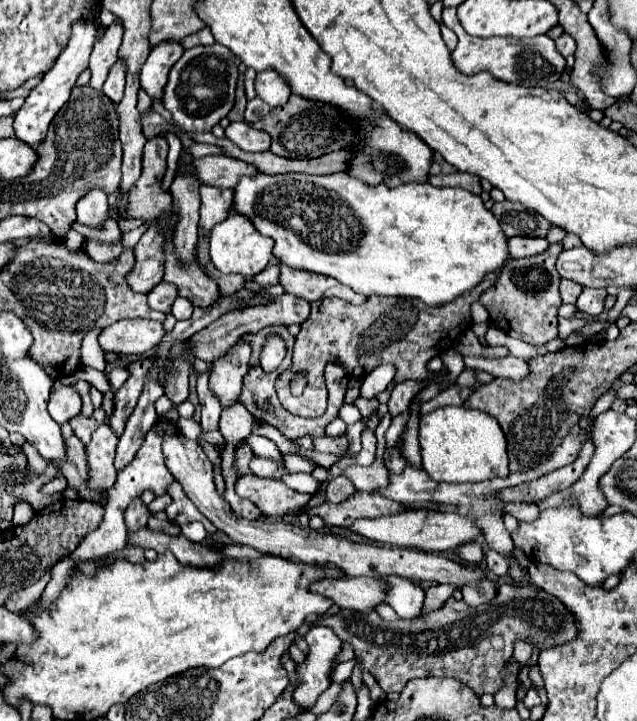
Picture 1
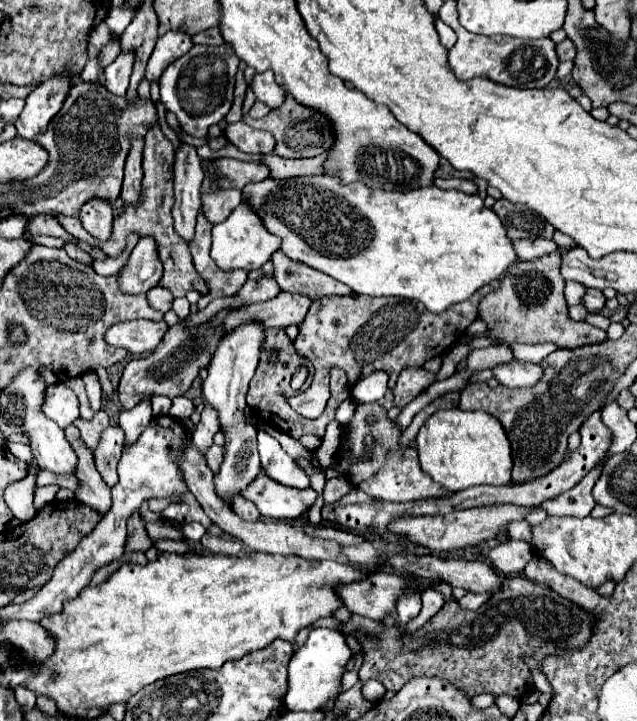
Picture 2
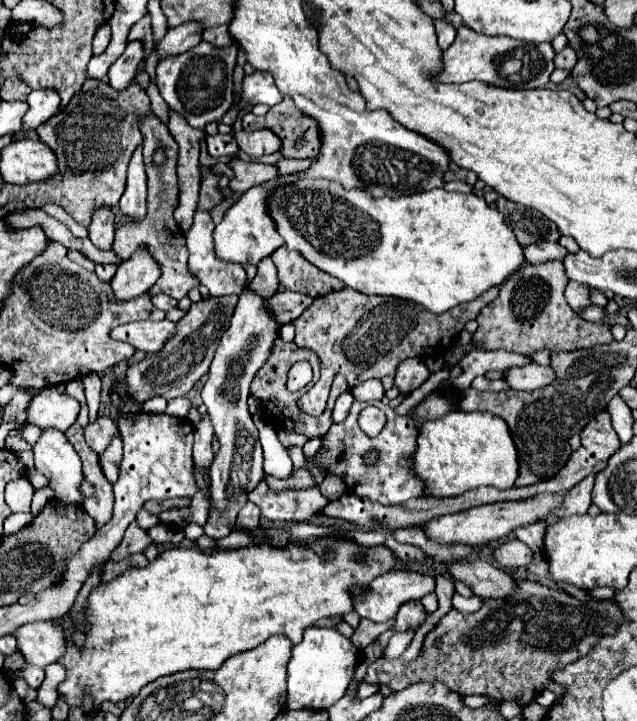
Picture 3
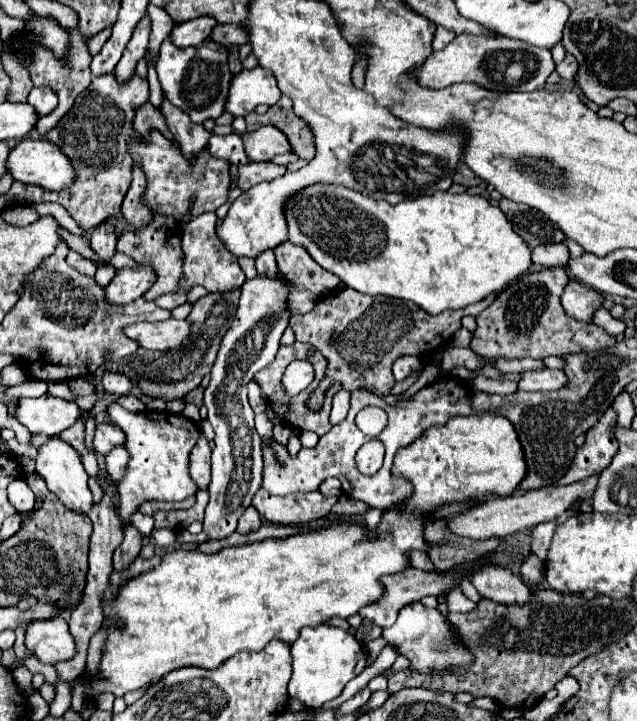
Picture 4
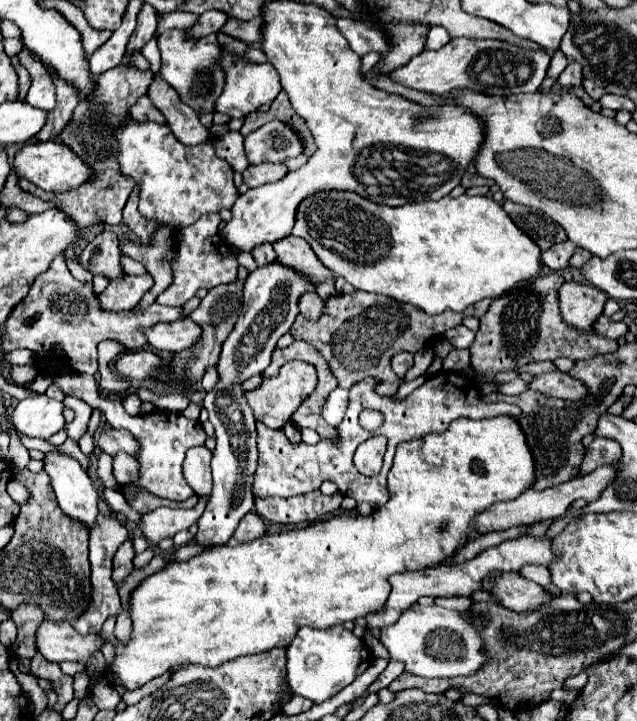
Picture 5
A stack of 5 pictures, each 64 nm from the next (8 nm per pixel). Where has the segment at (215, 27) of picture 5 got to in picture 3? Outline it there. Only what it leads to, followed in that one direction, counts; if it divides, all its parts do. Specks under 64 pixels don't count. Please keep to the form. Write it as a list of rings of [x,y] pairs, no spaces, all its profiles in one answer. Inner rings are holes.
[[[194,22],[170,28],[158,46],[160,58],[164,58],[168,54],[182,54],[182,52],[194,48],[196,44],[202,42],[202,32],[204,32],[204,26],[194,24]]]

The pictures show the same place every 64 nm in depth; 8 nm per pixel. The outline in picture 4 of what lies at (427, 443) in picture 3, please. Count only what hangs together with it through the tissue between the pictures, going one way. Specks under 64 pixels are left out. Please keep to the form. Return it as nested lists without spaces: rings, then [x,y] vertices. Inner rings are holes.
[[[480,414],[480,416],[454,416],[448,424],[444,424],[444,428],[428,428],[428,432],[424,432],[424,436],[420,436],[416,442],[412,442],[410,446],[404,446],[396,452],[394,458],[394,466],[392,466],[392,474],[394,476],[402,476],[412,484],[412,494],[404,500],[400,500],[398,504],[394,504],[392,508],[386,508],[382,512],[382,520],[378,524],[378,528],[372,532],[368,526],[362,524],[350,524],[350,522],[332,522],[328,526],[322,526],[318,530],[310,530],[310,532],[300,532],[288,538],[268,538],[262,542],[252,542],[252,544],[244,544],[244,546],[228,546],[222,548],[214,554],[202,554],[202,552],[184,552],[184,550],[174,550],[164,554],[160,566],[152,568],[146,574],[140,574],[136,578],[132,578],[126,586],[120,588],[120,592],[116,594],[116,600],[112,606],[104,606],[104,616],[110,616],[112,628],[108,632],[108,642],[102,648],[102,662],[100,662],[100,670],[96,678],[90,678],[90,690],[86,690],[86,698],[94,698],[100,692],[112,692],[114,696],[124,696],[130,690],[138,690],[154,680],[160,680],[160,676],[182,668],[182,666],[200,666],[200,668],[218,668],[224,660],[236,656],[240,650],[252,650],[252,652],[260,652],[262,648],[266,648],[266,644],[270,644],[270,640],[282,640],[286,644],[292,644],[292,640],[296,640],[298,632],[302,626],[320,626],[326,624],[330,618],[338,616],[338,618],[350,618],[354,614],[360,612],[360,608],[366,608],[374,602],[378,602],[384,594],[384,584],[382,584],[382,576],[384,574],[394,574],[394,572],[404,572],[406,568],[410,568],[410,550],[420,550],[424,554],[428,554],[430,550],[430,542],[424,538],[424,528],[432,522],[432,514],[446,506],[446,504],[454,504],[454,502],[466,502],[466,504],[478,504],[482,502],[486,496],[510,496],[518,490],[520,482],[524,480],[524,476],[528,474],[526,468],[526,458],[524,458],[524,450],[522,444],[518,440],[518,434],[514,430],[514,424],[498,414]],[[368,534],[374,534],[376,538],[370,538]],[[118,620],[124,622],[124,630],[118,630]]]

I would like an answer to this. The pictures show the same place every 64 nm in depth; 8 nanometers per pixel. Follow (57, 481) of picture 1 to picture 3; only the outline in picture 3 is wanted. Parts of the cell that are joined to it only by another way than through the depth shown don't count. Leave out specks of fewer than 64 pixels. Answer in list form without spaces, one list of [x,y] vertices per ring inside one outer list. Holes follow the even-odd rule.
[[[48,486],[35,490],[32,499],[31,512],[36,517],[44,508],[44,505],[54,499],[54,491]]]

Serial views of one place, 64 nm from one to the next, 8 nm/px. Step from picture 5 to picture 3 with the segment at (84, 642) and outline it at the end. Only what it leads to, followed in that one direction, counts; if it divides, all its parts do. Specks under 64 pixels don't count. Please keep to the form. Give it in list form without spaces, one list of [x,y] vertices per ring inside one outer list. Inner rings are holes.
[[[44,622],[44,624],[24,624],[14,632],[18,640],[18,648],[26,658],[26,666],[11,674],[11,677],[22,676],[28,684],[38,689],[44,679],[44,670],[48,664],[58,662],[66,650],[68,640],[64,636],[64,628],[60,622]]]

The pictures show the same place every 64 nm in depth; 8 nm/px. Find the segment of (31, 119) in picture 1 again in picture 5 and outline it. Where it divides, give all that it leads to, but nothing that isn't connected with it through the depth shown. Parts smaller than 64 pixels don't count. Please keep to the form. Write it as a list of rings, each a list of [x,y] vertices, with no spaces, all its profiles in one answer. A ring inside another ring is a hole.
[[[20,50],[18,52],[20,56],[20,62],[28,68],[30,76],[32,76],[32,86],[26,94],[26,102],[34,108],[42,108],[42,110],[52,110],[54,104],[56,104],[56,96],[52,92],[52,74],[44,68],[42,62],[38,60],[32,60],[30,52],[26,50]]]

